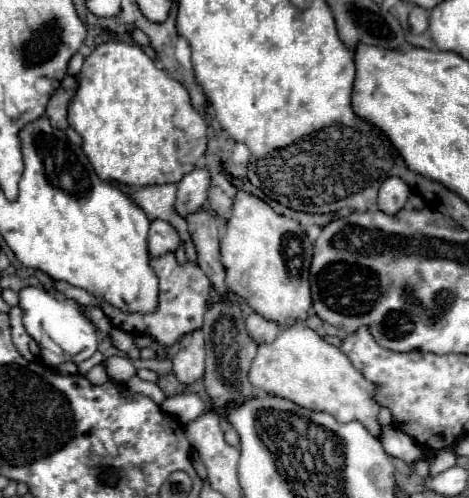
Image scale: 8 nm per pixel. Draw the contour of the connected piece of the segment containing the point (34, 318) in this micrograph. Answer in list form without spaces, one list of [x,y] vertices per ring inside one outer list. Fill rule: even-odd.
[[[23,287],[19,291],[19,307],[23,309],[23,325],[27,333],[38,343],[40,349],[44,349],[44,341],[53,339],[69,357],[77,355],[77,363],[89,359],[97,345],[99,335],[93,321],[85,315],[81,305],[73,299],[63,299],[53,293],[49,293],[43,287]]]

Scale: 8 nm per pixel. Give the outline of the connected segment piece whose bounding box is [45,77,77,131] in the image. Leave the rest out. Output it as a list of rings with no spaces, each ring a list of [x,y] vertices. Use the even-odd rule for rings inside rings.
[[[63,77],[61,85],[55,89],[55,93],[51,95],[49,103],[47,103],[47,117],[51,121],[51,125],[55,125],[57,129],[65,131],[69,127],[67,123],[67,105],[73,99],[77,89],[77,79],[75,77]]]

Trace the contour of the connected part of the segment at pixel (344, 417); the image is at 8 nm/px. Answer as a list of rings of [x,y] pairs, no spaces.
[[[293,323],[285,327],[273,343],[259,345],[249,369],[249,381],[257,391],[287,397],[305,409],[331,413],[341,423],[361,421],[373,437],[381,435],[381,425],[377,421],[381,405],[375,405],[371,397],[375,385],[351,365],[349,357],[339,347],[323,341],[303,323]]]

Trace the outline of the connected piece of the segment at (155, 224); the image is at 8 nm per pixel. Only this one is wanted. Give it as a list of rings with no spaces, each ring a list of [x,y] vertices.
[[[161,219],[151,221],[149,237],[147,237],[147,249],[153,257],[163,255],[167,251],[175,251],[179,247],[179,243],[181,241],[179,241],[177,231],[167,221],[161,221]]]

